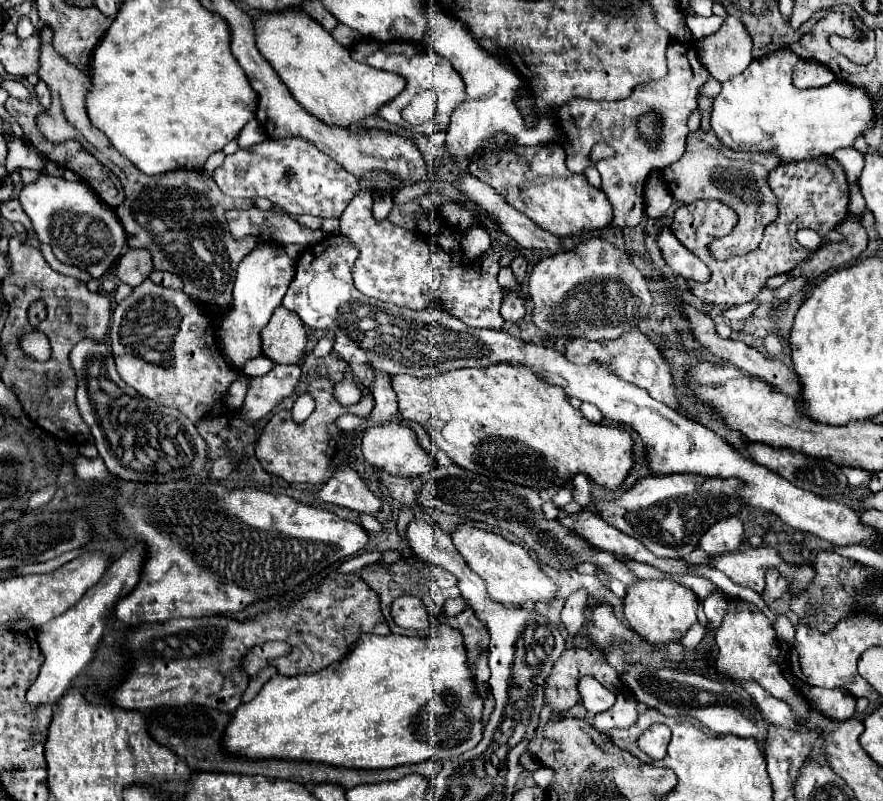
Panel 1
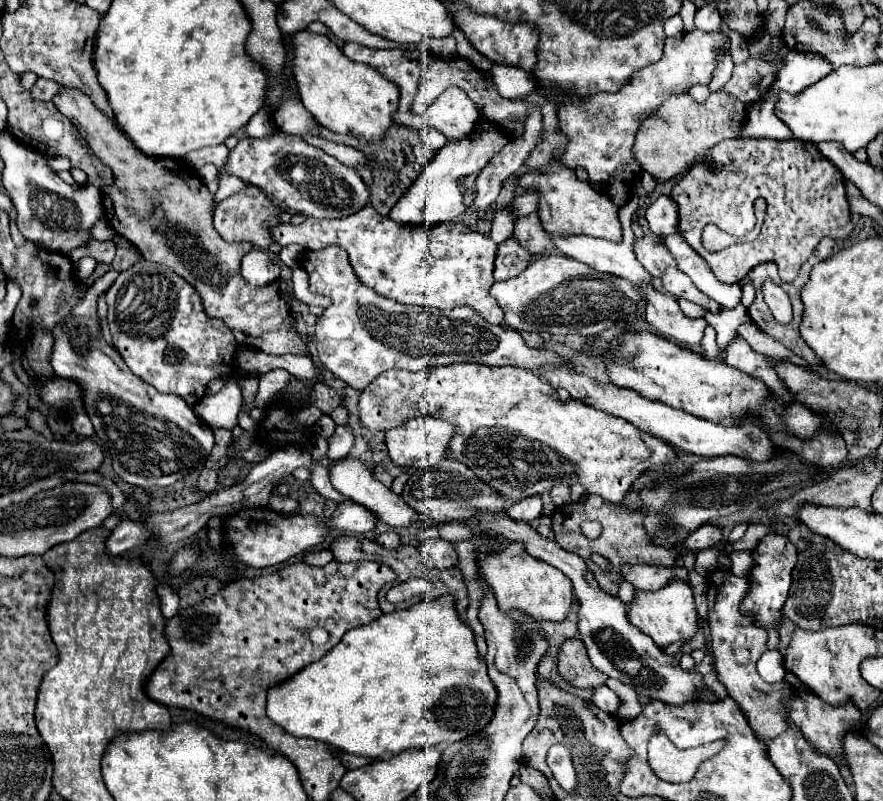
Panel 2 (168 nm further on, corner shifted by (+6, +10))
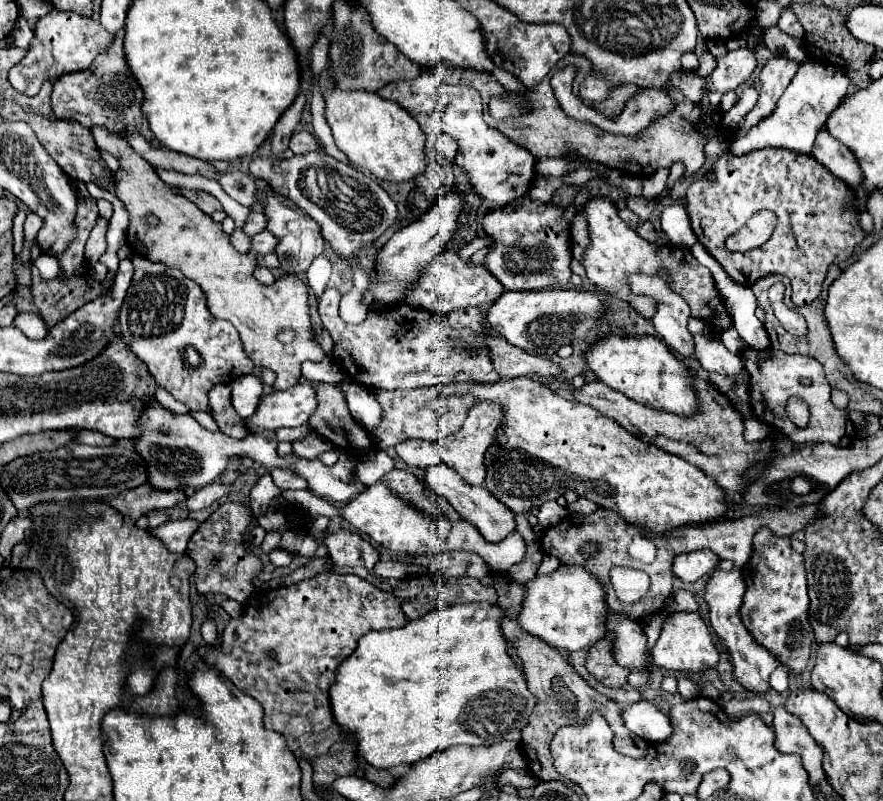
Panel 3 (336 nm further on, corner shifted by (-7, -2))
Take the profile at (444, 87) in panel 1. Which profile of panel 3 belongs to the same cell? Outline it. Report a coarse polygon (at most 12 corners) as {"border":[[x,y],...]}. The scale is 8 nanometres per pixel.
{"border":[[442,87],[441,129],[484,199],[530,189],[534,157],[484,123],[472,87]]}

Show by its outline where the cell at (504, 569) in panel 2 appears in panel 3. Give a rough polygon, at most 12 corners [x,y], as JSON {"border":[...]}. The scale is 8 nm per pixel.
{"border":[[578,565],[524,583],[518,625],[556,649],[604,637],[606,595]]}

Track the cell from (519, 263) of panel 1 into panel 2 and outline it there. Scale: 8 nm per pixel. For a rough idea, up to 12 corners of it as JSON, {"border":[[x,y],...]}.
{"border":[[537,211],[515,223],[513,237],[533,255],[555,249]]}

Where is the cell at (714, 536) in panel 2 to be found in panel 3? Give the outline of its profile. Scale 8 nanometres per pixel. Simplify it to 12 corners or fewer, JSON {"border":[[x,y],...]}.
{"border":[[710,549],[680,555],[672,571],[692,583],[710,573],[718,555]]}

